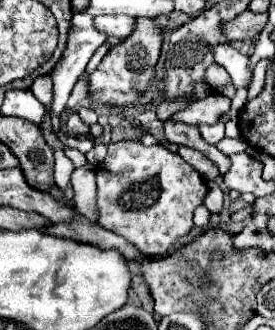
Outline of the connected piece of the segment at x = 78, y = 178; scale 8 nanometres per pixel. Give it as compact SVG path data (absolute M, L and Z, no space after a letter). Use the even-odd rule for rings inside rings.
M87 164L83 168L77 168L71 174L71 186L75 190L75 210L83 216L91 218L91 222L97 222L95 212L95 166Z

